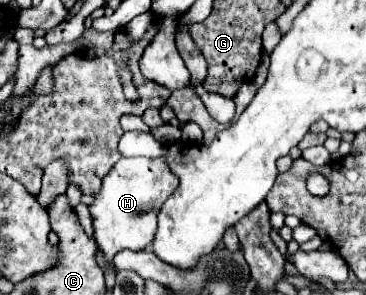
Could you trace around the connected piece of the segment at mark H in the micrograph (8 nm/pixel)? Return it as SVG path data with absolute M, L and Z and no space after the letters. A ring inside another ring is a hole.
M131 157L119 159L113 165L113 169L105 175L101 189L95 193L93 203L89 205L95 241L109 265L113 265L113 257L119 251L141 251L153 243L157 229L157 213L177 185L179 179L169 171L163 159Z

